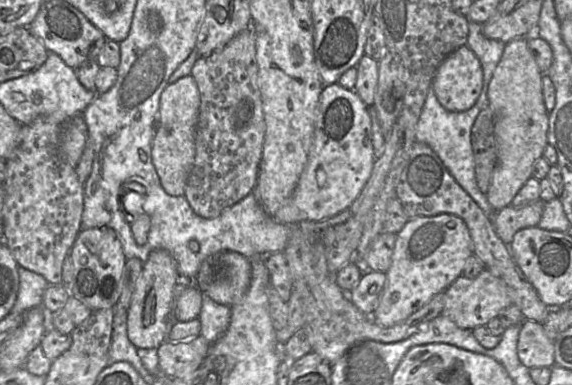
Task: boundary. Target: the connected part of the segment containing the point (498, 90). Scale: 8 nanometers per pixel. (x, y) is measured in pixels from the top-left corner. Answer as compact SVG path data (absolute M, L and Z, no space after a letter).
M516 38L505 43L487 91L494 117L497 164L486 197L495 211L511 205L516 194L532 176L534 164L543 156L548 144L549 112L543 99L542 76L529 50L527 38Z

